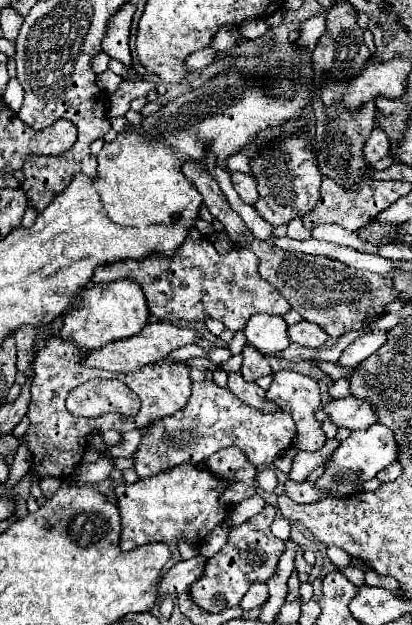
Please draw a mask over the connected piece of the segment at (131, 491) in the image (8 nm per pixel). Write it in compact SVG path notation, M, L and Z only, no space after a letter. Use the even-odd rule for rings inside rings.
M182 464L168 472L160 472L158 476L118 486L116 498L122 516L120 548L132 550L152 542L164 542L172 546L178 542L178 538L200 544L212 532L212 528L224 522L228 508L220 506L220 494L226 486L228 484L210 470L194 464Z

